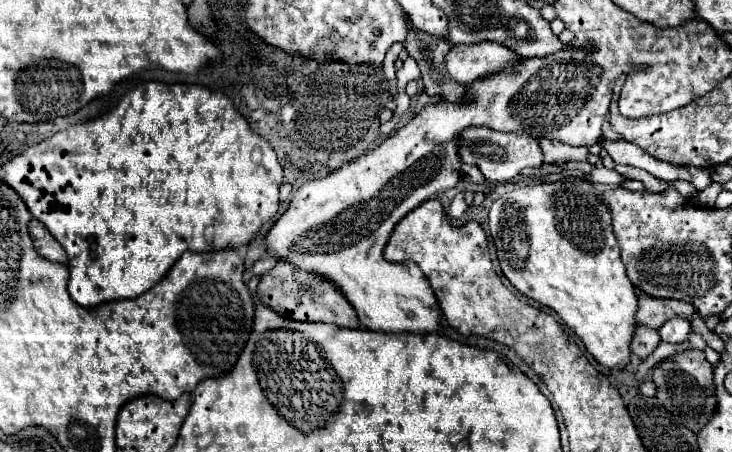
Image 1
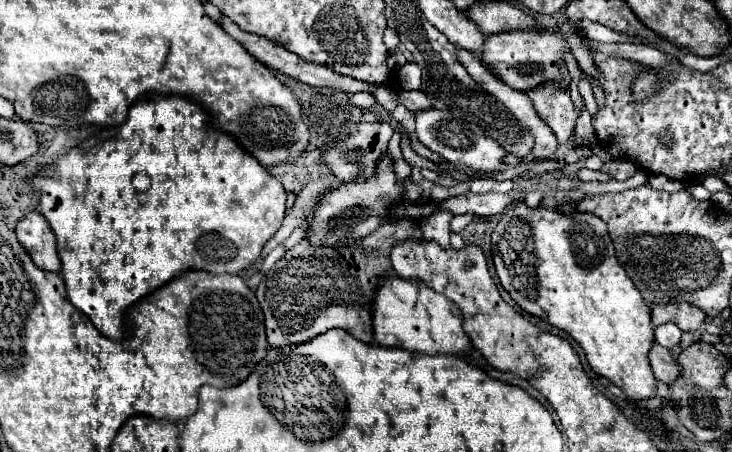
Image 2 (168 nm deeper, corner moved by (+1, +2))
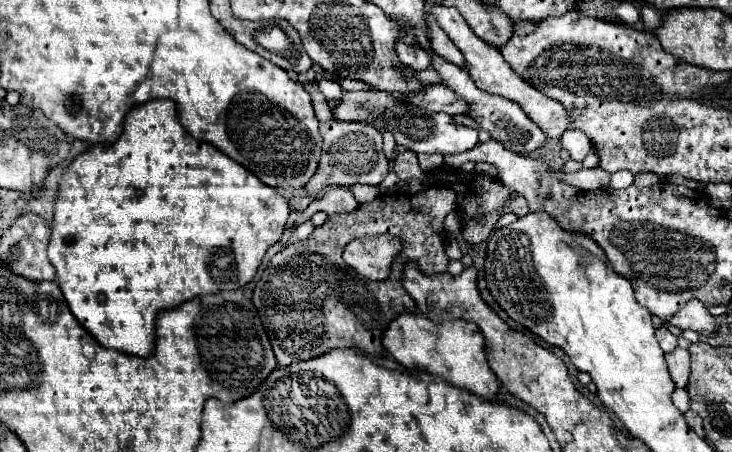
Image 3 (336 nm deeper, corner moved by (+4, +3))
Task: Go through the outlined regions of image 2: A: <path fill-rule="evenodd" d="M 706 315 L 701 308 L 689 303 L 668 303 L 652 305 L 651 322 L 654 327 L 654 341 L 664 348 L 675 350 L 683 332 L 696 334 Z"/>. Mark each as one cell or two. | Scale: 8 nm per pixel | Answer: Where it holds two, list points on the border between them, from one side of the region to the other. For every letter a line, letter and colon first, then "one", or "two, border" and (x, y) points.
A: two, border (654, 327), (672, 322), (682, 332)

